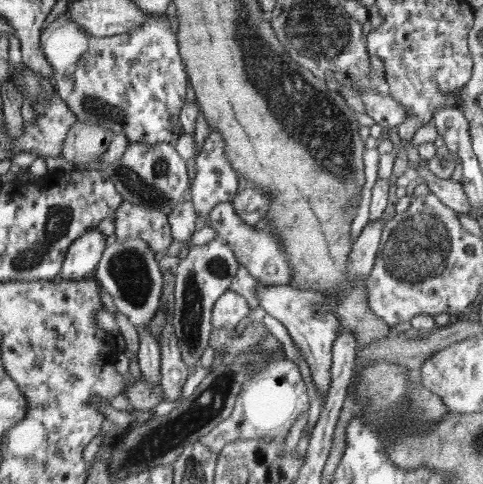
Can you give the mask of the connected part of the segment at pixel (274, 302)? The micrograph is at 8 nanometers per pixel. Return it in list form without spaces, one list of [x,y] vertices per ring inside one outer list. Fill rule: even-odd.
[[[340,284],[336,288],[330,288],[326,292],[320,290],[304,290],[304,288],[294,288],[288,285],[256,285],[256,298],[260,308],[263,308],[272,318],[276,318],[286,327],[290,338],[294,344],[300,348],[300,354],[304,356],[304,360],[308,363],[312,375],[312,384],[316,387],[316,392],[321,394],[326,402],[331,390],[332,377],[330,377],[330,368],[332,366],[332,344],[338,332],[338,318],[336,318],[336,307],[338,307],[338,299],[340,299]]]

